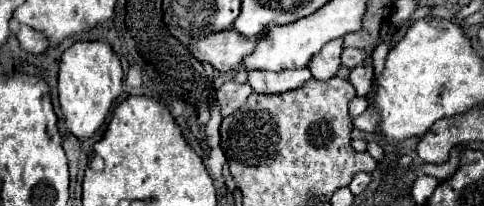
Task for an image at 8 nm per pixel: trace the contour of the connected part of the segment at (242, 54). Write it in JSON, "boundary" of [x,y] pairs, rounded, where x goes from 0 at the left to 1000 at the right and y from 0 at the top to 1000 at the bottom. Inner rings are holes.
{"boundary":[[[475,136],[467,155],[401,194],[388,243],[413,301],[430,301],[455,350],[479,350],[500,311],[508,272],[525,252],[525,233],[529,233],[529,184],[508,184]]]}

